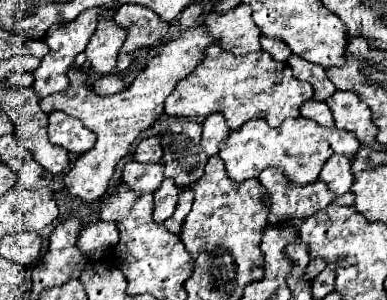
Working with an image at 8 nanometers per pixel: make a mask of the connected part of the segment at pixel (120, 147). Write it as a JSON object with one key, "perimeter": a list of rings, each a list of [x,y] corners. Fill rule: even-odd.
{"perimeter":[[[200,25],[184,31],[178,39],[160,47],[156,57],[148,61],[144,71],[138,73],[138,77],[126,91],[122,91],[118,95],[110,95],[110,97],[100,97],[94,91],[90,91],[84,83],[82,69],[78,69],[76,65],[70,67],[68,89],[64,93],[56,93],[56,95],[50,95],[40,101],[40,107],[46,113],[64,111],[66,115],[80,119],[90,131],[96,133],[96,139],[98,139],[90,151],[86,151],[84,155],[78,157],[78,161],[74,163],[70,173],[66,173],[64,183],[70,193],[78,195],[82,201],[96,201],[100,195],[104,195],[118,161],[130,153],[140,131],[150,127],[158,119],[158,115],[162,115],[164,99],[172,93],[174,85],[198,65],[206,45],[212,45],[212,39],[204,29],[200,29]]]}

